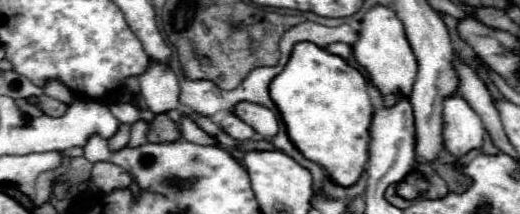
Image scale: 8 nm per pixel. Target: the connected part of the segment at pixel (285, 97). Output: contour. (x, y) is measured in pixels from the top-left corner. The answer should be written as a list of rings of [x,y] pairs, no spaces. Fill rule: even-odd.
[[[299,42],[269,90],[271,100],[283,116],[291,142],[303,152],[303,156],[321,164],[331,174],[333,182],[341,186],[355,184],[369,158],[367,132],[373,116],[365,76],[327,48],[313,42]]]

